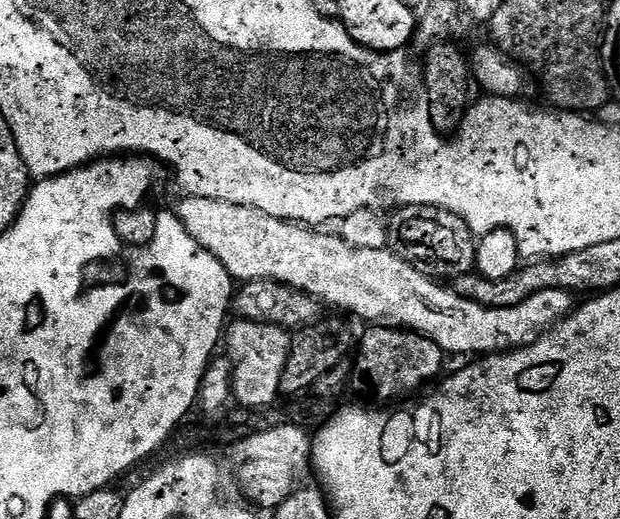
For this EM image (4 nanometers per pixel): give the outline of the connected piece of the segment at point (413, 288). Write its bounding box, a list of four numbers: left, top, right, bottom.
[176,195,576,357]

